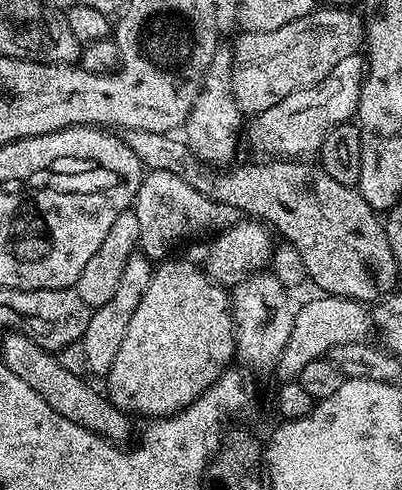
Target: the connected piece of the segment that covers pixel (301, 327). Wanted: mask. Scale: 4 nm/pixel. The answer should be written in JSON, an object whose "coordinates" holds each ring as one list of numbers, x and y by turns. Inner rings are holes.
{"coordinates":[[323,294,318,298,322,299,310,299,294,312,292,335,278,358,277,370,286,374,283,376,297,377,308,361,329,356,340,345,363,342,369,336,366,334,372,331,372,315,363,304,354,299,341,299,338,295]]}

